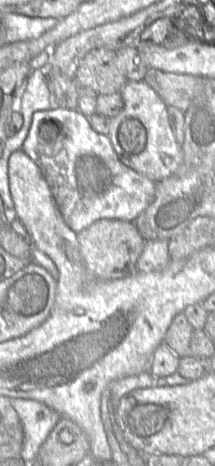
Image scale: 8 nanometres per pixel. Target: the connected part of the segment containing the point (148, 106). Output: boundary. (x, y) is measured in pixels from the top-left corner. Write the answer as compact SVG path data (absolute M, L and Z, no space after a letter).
M128 81L119 92L124 107L112 118L107 136L120 161L155 182L176 173L183 163L184 153L171 128L168 106L144 81Z

